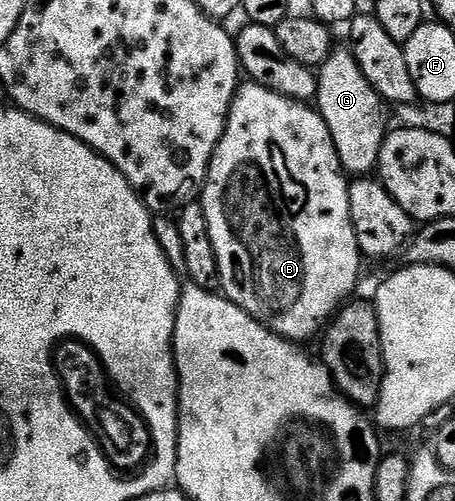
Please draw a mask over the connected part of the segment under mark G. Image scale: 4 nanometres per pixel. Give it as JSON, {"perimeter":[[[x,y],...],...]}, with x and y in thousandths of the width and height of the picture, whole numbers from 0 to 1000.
{"perimeter":[[[743,94],[697,140],[699,192],[695,216],[730,261],[730,285],[743,303],[754,339],[769,349],[804,349],[831,327],[835,293],[853,263],[844,204],[800,158],[800,142],[782,126],[767,96]]]}

